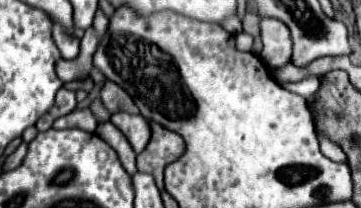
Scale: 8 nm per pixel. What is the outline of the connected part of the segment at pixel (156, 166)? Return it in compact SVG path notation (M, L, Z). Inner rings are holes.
M150 122L150 126L152 126L152 138L144 148L144 152L138 154L138 168L140 172L152 174L156 186L164 190L164 168L166 164L182 156L184 140L160 124Z

